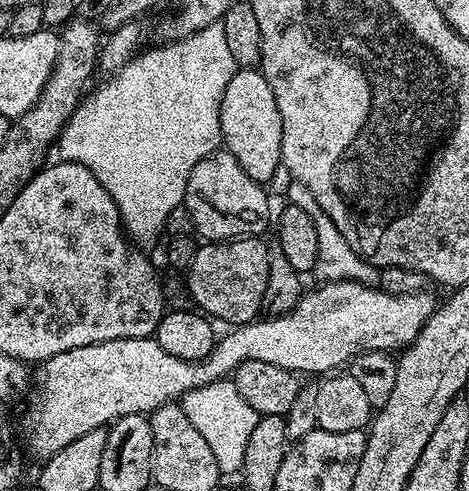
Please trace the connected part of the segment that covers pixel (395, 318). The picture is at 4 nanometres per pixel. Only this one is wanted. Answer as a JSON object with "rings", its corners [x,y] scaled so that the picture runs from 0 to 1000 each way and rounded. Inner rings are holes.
{"rings":[[[689,574],[672,580],[672,591],[655,589],[644,601],[644,609],[627,621],[627,629],[616,631],[610,640],[586,640],[582,644],[561,646],[557,652],[544,652],[525,658],[522,664],[501,664],[488,676],[463,690],[454,717],[424,737],[394,737],[392,733],[375,733],[375,725],[358,725],[358,717],[350,717],[350,709],[341,709],[335,686],[316,688],[267,688],[264,692],[230,692],[213,701],[188,701],[179,709],[154,709],[145,717],[128,717],[119,725],[111,725],[102,735],[87,739],[70,756],[68,778],[72,804],[64,811],[64,847],[55,855],[55,900],[64,906],[68,923],[81,931],[81,937],[109,933],[119,921],[128,921],[128,912],[145,912],[145,904],[154,904],[154,896],[162,896],[162,888],[179,888],[179,880],[196,880],[232,870],[235,862],[247,851],[262,851],[275,843],[318,845],[333,831],[341,831],[354,819],[380,819],[403,794],[426,790],[439,782],[469,778],[488,772],[497,764],[499,752],[512,741],[520,741],[520,733],[563,733],[563,741],[588,741],[608,754],[623,754],[638,764],[678,762],[693,764],[697,758],[719,756],[723,749],[736,747],[748,729],[772,719],[774,713],[819,713],[825,717],[855,717],[866,707],[881,701],[885,684],[893,680],[896,668],[913,654],[930,629],[930,613],[917,601],[917,595],[898,599],[829,599],[827,593],[800,587],[795,580],[776,574]]]}

